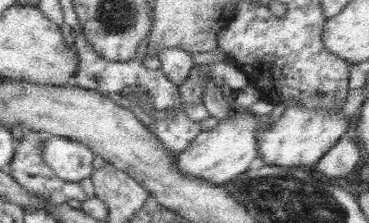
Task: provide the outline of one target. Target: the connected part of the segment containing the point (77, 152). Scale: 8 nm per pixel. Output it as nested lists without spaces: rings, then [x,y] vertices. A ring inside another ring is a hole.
[[[50,136],[42,144],[42,159],[65,182],[79,182],[93,172],[95,154],[88,146],[69,138]]]

